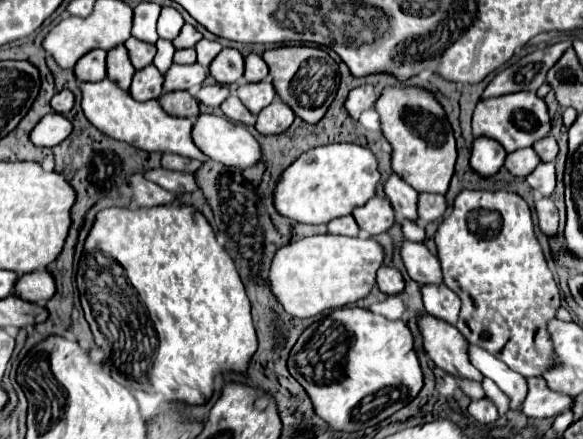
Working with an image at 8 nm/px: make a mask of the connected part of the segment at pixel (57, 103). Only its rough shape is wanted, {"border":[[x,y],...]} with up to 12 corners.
{"border":[[63,89],[49,105],[55,113],[65,115],[73,107],[73,93]]}

